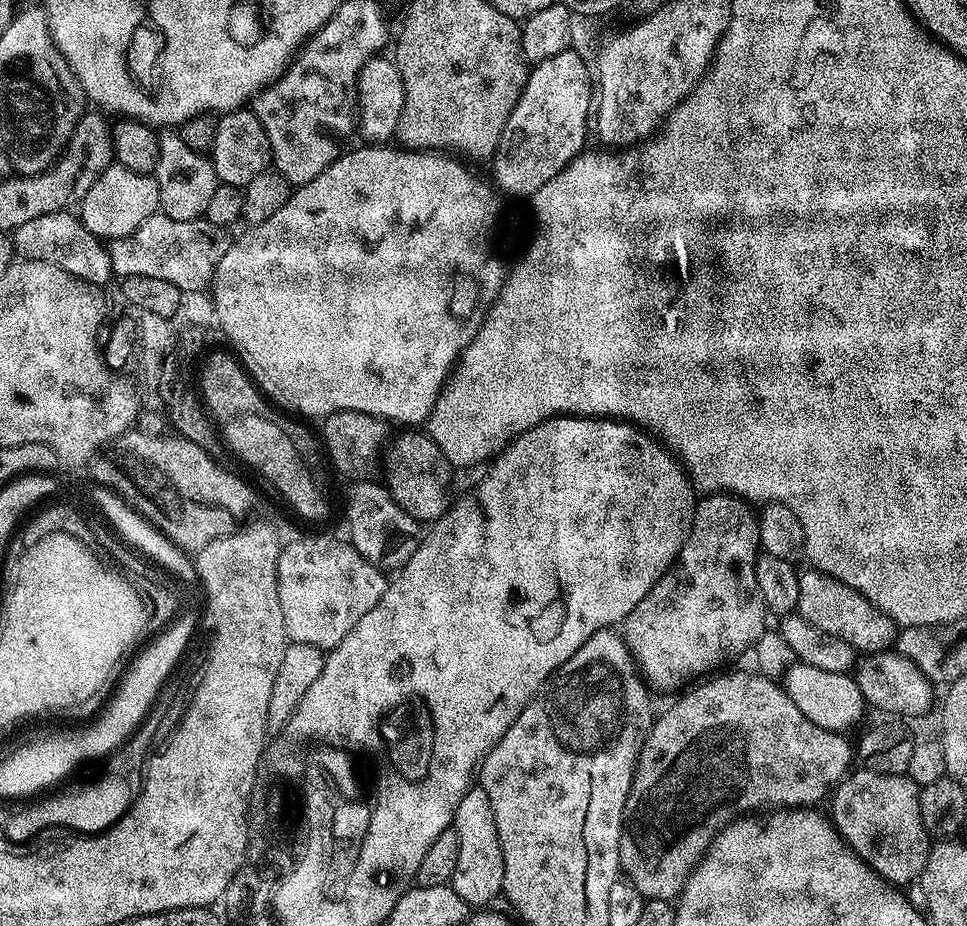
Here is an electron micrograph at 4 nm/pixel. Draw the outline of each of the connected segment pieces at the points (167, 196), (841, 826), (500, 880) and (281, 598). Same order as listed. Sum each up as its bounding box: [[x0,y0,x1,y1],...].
[[154,130,218,222],[830,770,930,886],[450,786,504,906],[276,536,389,650]]

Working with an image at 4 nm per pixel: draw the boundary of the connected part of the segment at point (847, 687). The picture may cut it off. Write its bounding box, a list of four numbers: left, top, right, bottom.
[782,662,866,733]

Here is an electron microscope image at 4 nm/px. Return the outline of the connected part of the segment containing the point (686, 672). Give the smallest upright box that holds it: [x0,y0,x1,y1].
[622,494,770,689]

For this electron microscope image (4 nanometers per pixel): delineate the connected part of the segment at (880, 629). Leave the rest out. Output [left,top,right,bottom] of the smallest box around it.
[796,571,898,646]

